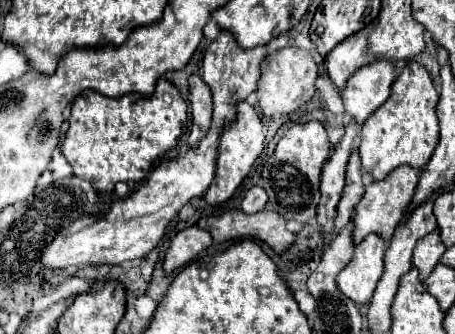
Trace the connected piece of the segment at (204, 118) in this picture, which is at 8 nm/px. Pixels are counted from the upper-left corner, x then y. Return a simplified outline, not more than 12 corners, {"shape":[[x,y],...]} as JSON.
{"shape":[[199,74],[189,76],[195,146],[211,126],[211,90]]}

